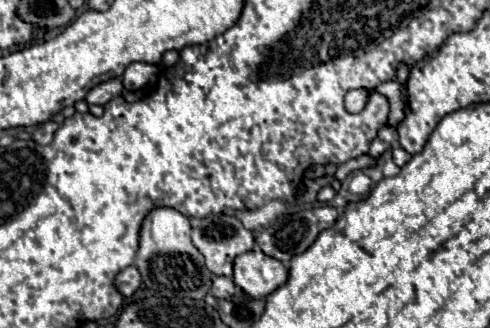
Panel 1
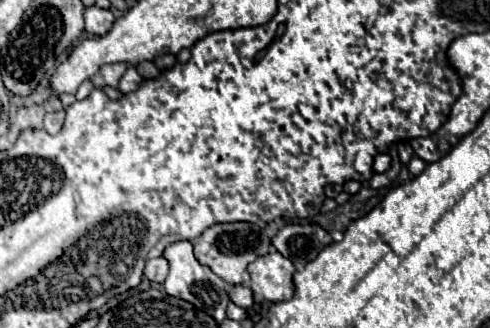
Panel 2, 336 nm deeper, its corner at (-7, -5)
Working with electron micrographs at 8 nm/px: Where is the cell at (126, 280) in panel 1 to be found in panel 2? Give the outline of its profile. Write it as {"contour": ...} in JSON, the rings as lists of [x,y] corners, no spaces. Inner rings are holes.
{"contour":[[[157,257],[157,259],[149,259],[147,267],[145,267],[145,275],[155,281],[155,283],[163,283],[169,271],[169,263],[165,257]]]}

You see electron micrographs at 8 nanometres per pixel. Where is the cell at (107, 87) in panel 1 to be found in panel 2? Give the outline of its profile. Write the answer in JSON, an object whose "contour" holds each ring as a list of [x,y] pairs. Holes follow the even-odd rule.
{"contour":[[[109,63],[109,65],[103,65],[103,67],[91,77],[91,81],[93,81],[95,87],[103,87],[103,85],[117,87],[119,77],[123,77],[123,73],[125,73],[127,67],[129,67],[127,63]]]}

